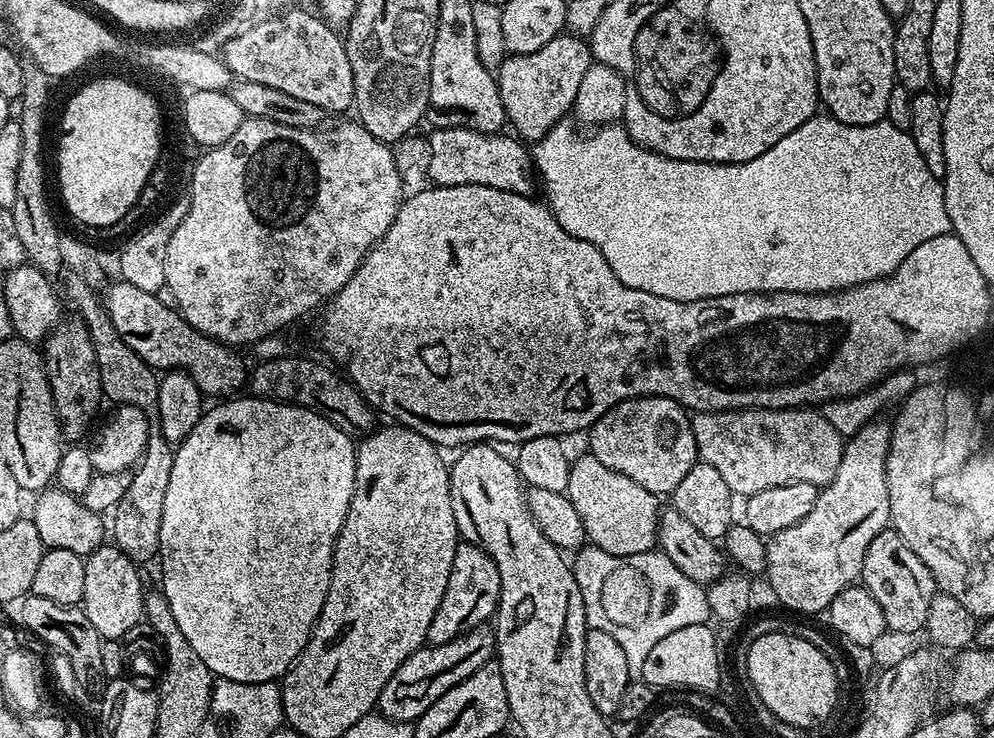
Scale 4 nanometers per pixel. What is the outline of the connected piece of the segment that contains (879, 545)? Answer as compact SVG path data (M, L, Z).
M885 530L870 542L866 558L860 571L862 587L874 594L874 602L882 606L882 618L886 618L886 629L892 632L920 632L930 611L930 602L938 591L931 570L906 546L906 542L895 530Z

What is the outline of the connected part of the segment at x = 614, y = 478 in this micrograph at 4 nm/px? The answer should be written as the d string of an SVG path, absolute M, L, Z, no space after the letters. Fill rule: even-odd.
M590 454L577 456L572 460L566 494L570 502L574 502L574 510L578 510L578 516L582 518L586 540L591 547L606 550L606 554L615 556L642 554L657 547L662 511L661 497L646 490L646 486L638 486L638 482L626 478L626 474L610 470L610 466L598 462L598 458Z

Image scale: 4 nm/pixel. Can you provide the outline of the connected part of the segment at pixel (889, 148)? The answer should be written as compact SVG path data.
M827 114L810 117L798 130L790 130L782 142L770 146L766 154L745 164L707 164L666 158L634 143L622 126L600 126L593 136L580 137L568 122L556 124L541 140L535 141L530 155L537 173L544 175L544 186L548 190L546 203L552 215L574 238L590 242L610 262L610 270L626 286L634 290L646 290L671 300L705 300L711 296L742 294L743 292L839 292L842 288L854 288L868 280L881 280L892 275L892 271L922 242L930 238L946 236L952 232L950 214L946 214L946 198L941 177L930 174L930 166L922 162L918 146L914 146L911 131L897 128L888 119L877 124L858 126L843 124Z

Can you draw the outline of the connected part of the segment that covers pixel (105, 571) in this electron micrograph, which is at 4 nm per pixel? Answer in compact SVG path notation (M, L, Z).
M105 542L85 559L86 594L82 605L86 618L105 641L116 642L119 636L127 637L134 625L145 619L144 594L146 585L140 581L141 569L115 543Z

